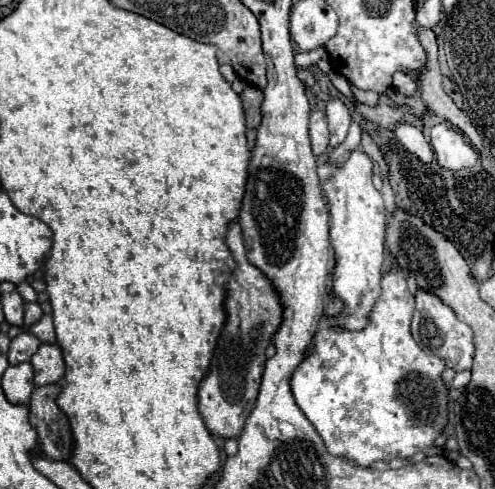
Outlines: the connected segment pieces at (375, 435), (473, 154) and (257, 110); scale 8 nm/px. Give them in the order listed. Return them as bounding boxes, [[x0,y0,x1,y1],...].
[[291,268,449,468],[431,124,479,170],[241,84,263,128]]

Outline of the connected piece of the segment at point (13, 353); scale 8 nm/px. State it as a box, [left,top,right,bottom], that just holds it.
[7,332,39,366]

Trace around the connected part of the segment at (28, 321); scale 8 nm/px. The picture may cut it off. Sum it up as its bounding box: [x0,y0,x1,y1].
[25,302,43,328]

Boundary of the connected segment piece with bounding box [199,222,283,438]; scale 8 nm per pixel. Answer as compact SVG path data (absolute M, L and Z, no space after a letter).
M237 222L229 226L227 246L233 258L237 260L239 268L227 282L229 290L229 296L225 300L227 326L221 332L209 374L203 378L199 386L199 412L211 434L221 438L239 438L243 432L243 424L255 406L261 374L265 368L265 346L271 344L271 338L277 326L281 324L283 308L279 304L277 292L273 290L271 282L263 276L263 272L247 264L241 240L241 228Z

